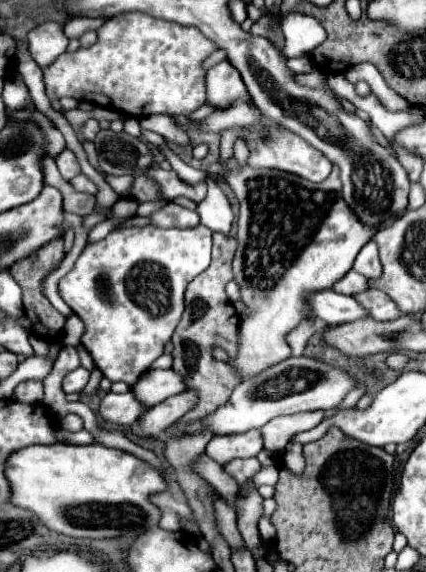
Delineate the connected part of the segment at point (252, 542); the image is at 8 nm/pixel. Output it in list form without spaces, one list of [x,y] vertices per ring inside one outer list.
[[[249,492],[245,498],[237,498],[239,532],[245,536],[249,550],[257,548],[257,544],[261,542],[261,536],[257,532],[257,520],[261,518],[261,510],[263,510],[261,502],[263,498],[259,496],[259,492]]]

